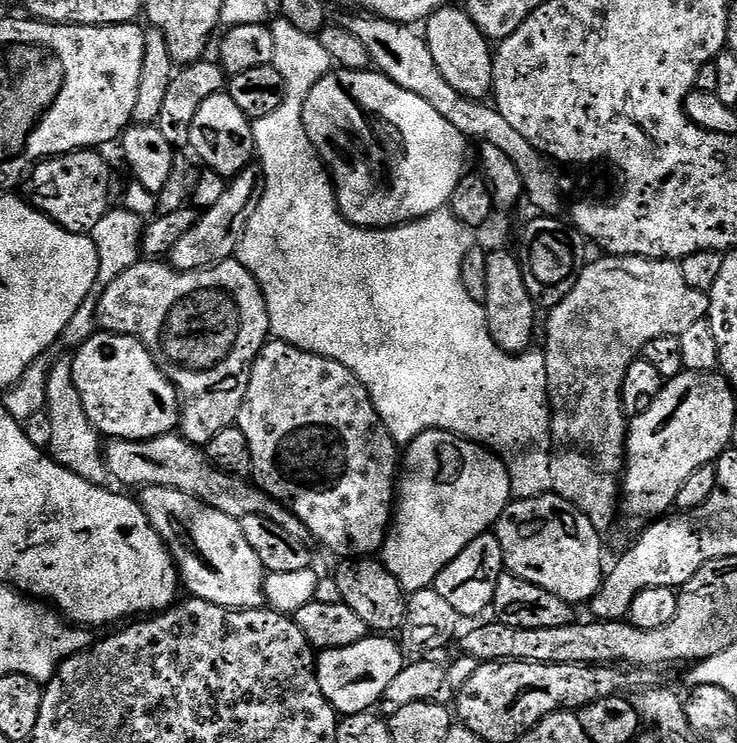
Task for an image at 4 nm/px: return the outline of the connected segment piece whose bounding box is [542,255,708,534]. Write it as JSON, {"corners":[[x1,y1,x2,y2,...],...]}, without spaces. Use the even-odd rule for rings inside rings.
{"corners":[[605,255,600,259,604,260,594,261,595,259,593,259,591,262,585,263,582,274,574,286,574,290,570,290,570,294,566,294,566,298,562,302,558,302,555,308,547,313,548,341,542,345,542,351,546,358,548,404,552,408,551,491,566,502,573,504,578,510,582,510,582,514,586,514,586,518,590,518,590,522,596,527,597,532,604,534,607,533,607,528,615,522,616,512,618,516,618,505,622,500,622,477,626,467,624,447,628,441,628,426,630,423,629,417,624,415,624,407,622,406,622,382,626,378,626,370,630,370,630,362,637,360,641,353,643,353,645,346,654,338,680,336,682,330,687,330,689,326,694,326,694,322,705,319,708,314,708,294,707,292,694,290,694,286,690,286,686,282,686,278,682,278,682,270,679,263,675,260,647,260,641,256,609,255]]}

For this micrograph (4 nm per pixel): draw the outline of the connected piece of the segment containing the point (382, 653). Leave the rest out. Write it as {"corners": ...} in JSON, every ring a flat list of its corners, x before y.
{"corners":[[369,634,354,646,323,649,316,658,318,686,322,686,322,694,341,717,373,711,386,694,386,686,404,669,403,655,401,645,384,634]]}

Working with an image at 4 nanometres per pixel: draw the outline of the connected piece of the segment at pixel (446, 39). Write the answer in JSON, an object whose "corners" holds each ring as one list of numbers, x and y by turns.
{"corners":[[459,6,438,10,427,20,427,28,426,39,430,46,430,58,434,58,434,66,438,66,438,70,442,70,442,78,446,78,446,82,450,82,450,86,454,86,454,90,458,90,458,94,469,96,472,100,484,100,492,91,494,48,488,37,482,34,482,30,478,30,478,26,474,26,467,11]]}

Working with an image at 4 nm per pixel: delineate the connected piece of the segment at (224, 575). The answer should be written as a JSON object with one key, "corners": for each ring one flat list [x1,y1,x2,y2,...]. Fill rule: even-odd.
{"corners":[[150,486,149,488,139,489,138,499,142,510,146,514,146,518,150,518,150,526,154,526,154,530,162,538,162,542,168,547,172,554,173,560,179,571,180,578,185,589,189,588,191,595,198,600,206,602,214,602,214,606,222,606,223,608,262,608,265,607,264,599,264,577,266,575,262,562,258,562,258,554,254,554,254,550,250,547,250,542,246,542,246,537,242,535,242,526,239,520,235,520,230,514,222,514,222,510,214,510,214,506,210,506,206,502,202,502,198,498,194,498,190,494,186,494,182,490,174,490,166,486]]}

